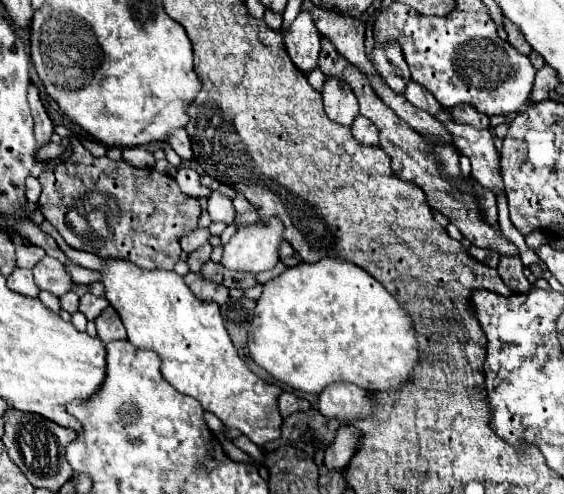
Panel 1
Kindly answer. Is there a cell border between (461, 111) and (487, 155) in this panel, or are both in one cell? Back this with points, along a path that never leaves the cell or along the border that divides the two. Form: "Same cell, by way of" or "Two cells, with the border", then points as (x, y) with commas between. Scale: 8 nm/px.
Two cells, with the border (449, 109), (450, 118), (454, 122), (470, 125), (477, 129), (491, 129)

